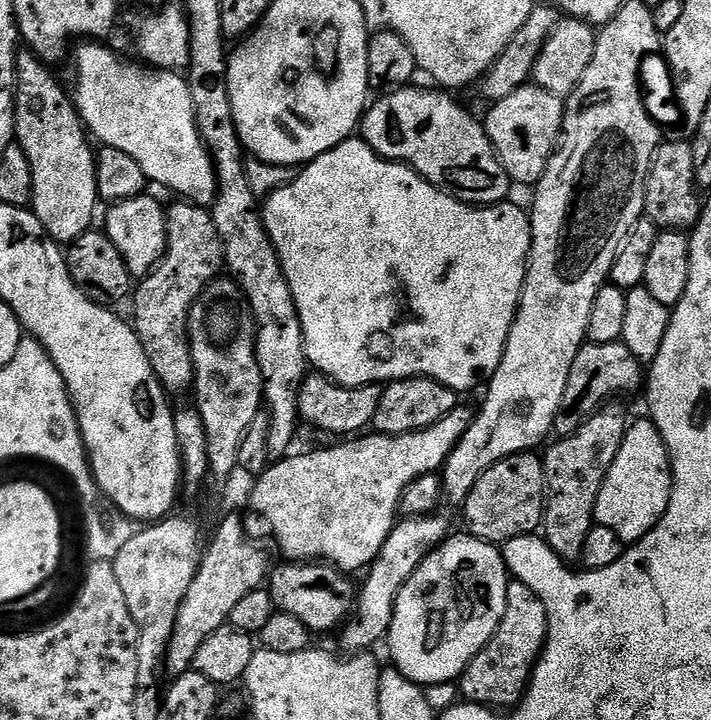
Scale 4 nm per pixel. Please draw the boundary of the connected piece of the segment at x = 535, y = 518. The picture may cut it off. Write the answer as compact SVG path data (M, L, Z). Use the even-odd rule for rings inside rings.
M535 451L519 452L490 466L474 482L474 490L464 499L464 524L467 535L487 544L502 546L507 540L531 536L541 531L544 522L544 502L548 495L544 462Z

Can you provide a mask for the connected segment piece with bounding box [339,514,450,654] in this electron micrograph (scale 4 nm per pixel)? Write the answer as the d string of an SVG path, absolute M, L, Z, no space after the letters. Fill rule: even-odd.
M441 514L430 516L413 516L404 518L392 529L386 538L380 553L367 569L368 577L358 588L358 599L354 605L354 618L349 619L343 630L339 633L339 651L344 654L368 654L373 651L376 643L387 637L392 619L394 606L402 586L418 570L418 566L430 553L435 552L445 540L449 539L448 520Z

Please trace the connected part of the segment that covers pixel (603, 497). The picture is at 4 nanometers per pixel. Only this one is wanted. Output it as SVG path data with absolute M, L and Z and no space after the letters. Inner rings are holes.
M633 419L622 438L618 458L614 458L614 466L610 466L610 474L606 474L606 482L598 494L596 523L614 530L614 534L618 534L618 538L622 538L625 545L631 546L646 534L650 534L650 530L654 530L656 523L666 514L671 501L672 459L668 456L666 442L651 419Z

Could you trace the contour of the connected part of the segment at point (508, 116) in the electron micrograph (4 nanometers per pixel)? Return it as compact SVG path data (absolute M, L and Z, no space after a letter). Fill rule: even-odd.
M537 86L514 90L510 98L502 98L489 107L492 109L489 110L488 117L483 117L482 123L492 149L513 185L535 186L540 183L562 136L565 107L565 101L561 97Z

